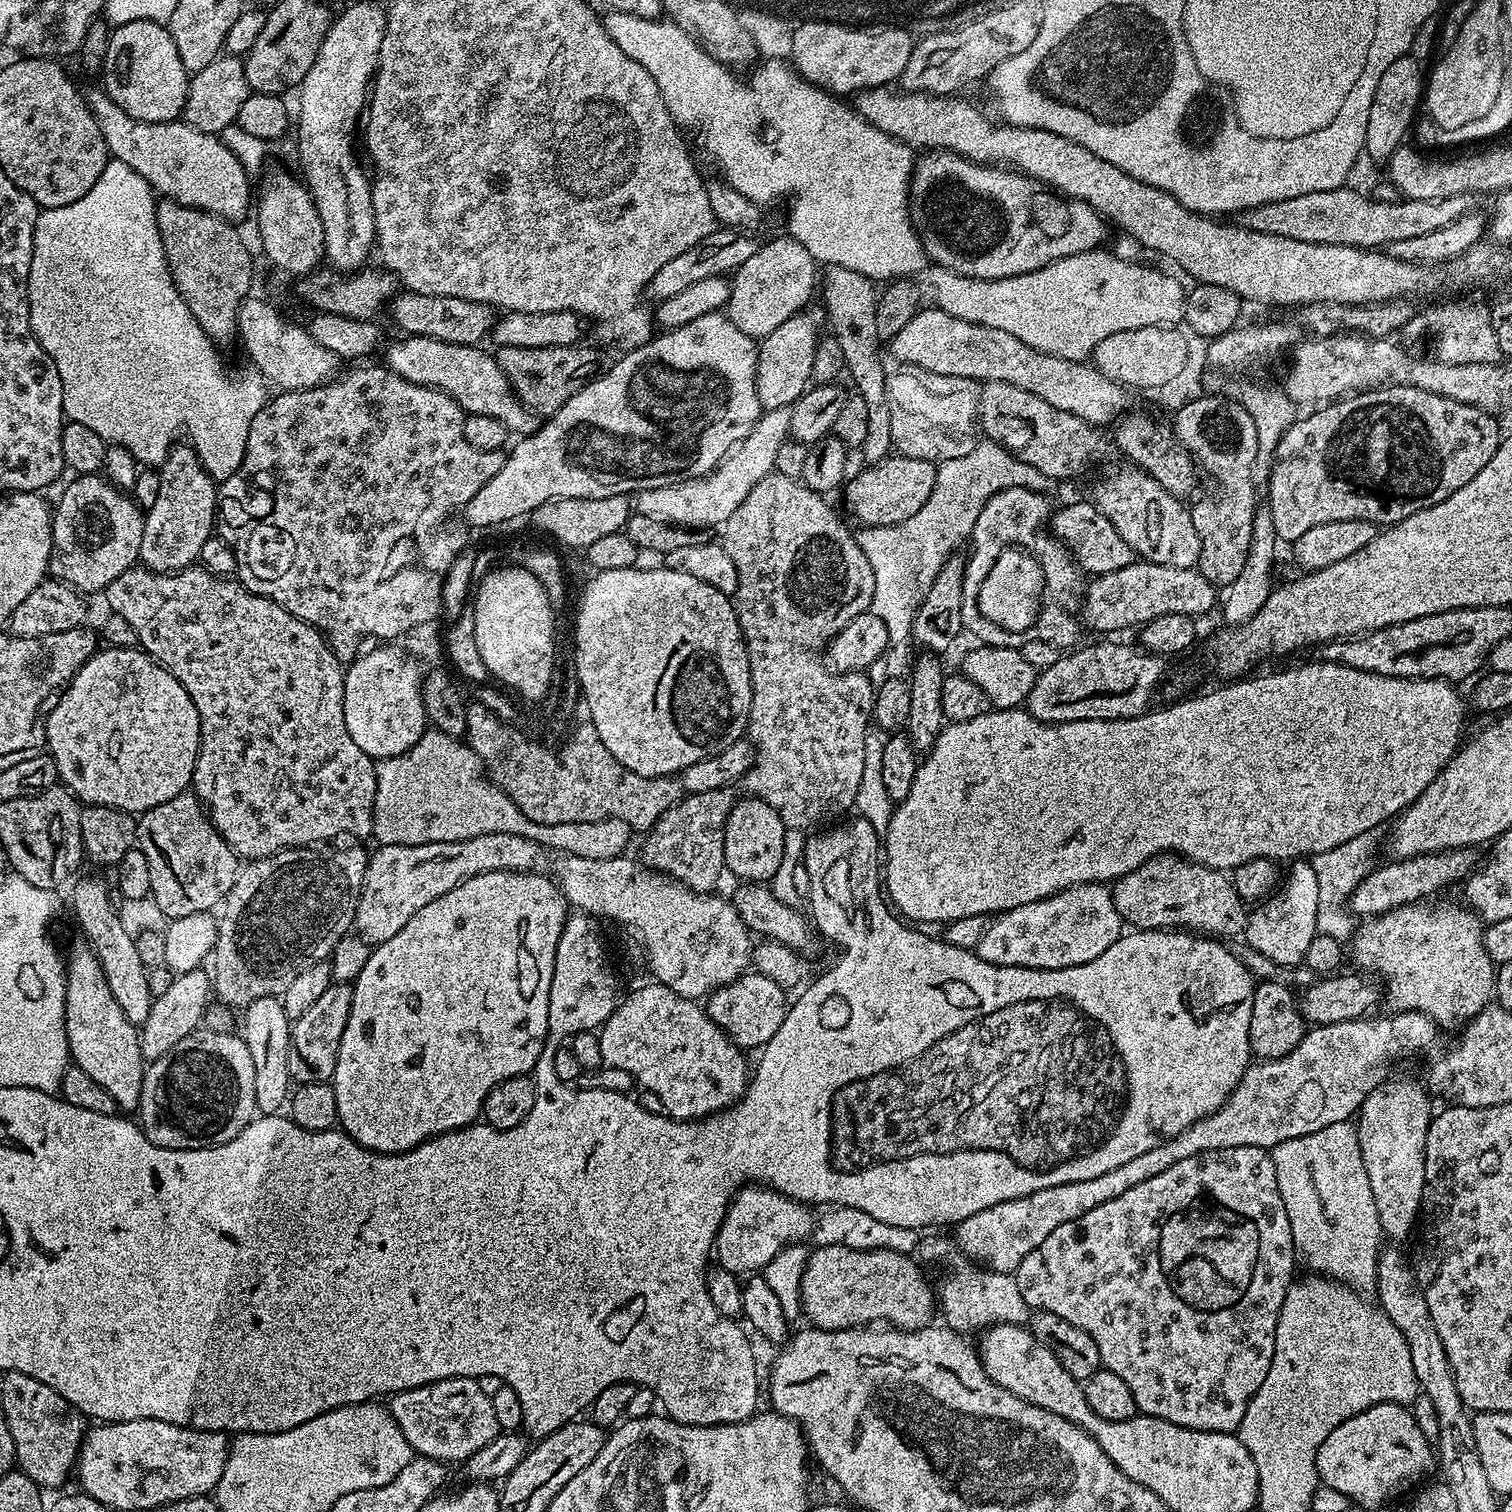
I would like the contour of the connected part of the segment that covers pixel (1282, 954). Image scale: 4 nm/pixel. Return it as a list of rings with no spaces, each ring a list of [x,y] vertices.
[[[1300,858],[1291,865],[1288,877],[1267,900],[1257,903],[1248,913],[1248,927],[1243,939],[1260,956],[1280,964],[1303,965],[1306,949],[1317,936],[1315,918],[1318,916],[1318,878],[1307,859]]]

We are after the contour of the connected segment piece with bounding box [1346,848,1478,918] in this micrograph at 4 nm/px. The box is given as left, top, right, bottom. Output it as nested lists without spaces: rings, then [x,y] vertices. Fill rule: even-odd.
[[[1447,848],[1445,852],[1427,852],[1421,856],[1405,856],[1393,859],[1385,868],[1373,867],[1368,876],[1362,878],[1347,901],[1351,915],[1356,918],[1380,916],[1401,904],[1413,904],[1420,896],[1432,896],[1451,884],[1459,885],[1472,875],[1477,867],[1472,848]]]

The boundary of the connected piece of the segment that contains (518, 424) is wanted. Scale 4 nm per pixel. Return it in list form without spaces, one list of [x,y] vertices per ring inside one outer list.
[[[405,335],[400,339],[404,340],[396,340],[388,349],[383,349],[383,363],[394,374],[450,394],[465,413],[490,414],[490,418],[498,418],[498,422],[517,437],[530,436],[540,429],[541,417],[517,398],[491,351],[483,352],[483,347],[470,344],[447,344],[429,336]]]

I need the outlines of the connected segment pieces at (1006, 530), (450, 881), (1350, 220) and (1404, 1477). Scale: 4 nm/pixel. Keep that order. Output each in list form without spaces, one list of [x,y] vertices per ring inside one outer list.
[[[1007,488],[996,492],[982,506],[978,518],[972,527],[970,543],[972,549],[964,560],[964,577],[962,590],[964,591],[964,605],[960,611],[962,624],[977,636],[977,641],[988,642],[994,632],[991,621],[984,619],[976,604],[977,589],[982,586],[987,574],[994,567],[994,562],[1004,552],[1013,546],[1024,546],[1027,540],[1032,540],[1040,532],[1040,527],[1049,523],[1054,511],[1054,504],[1044,497],[1043,491],[1034,488]]]
[[[495,832],[458,842],[380,844],[377,849],[368,858],[354,921],[355,931],[372,946],[394,938],[422,906],[442,898],[463,880],[487,872],[532,872],[538,845],[525,836]]]
[[[1349,186],[1334,190],[1318,190],[1314,194],[1298,194],[1298,198],[1286,198],[1282,202],[1266,202],[1262,206],[1241,211],[1238,223],[1241,228],[1258,230],[1262,234],[1274,234],[1282,238],[1294,238],[1298,242],[1337,244],[1351,248],[1380,250],[1406,238],[1418,238],[1418,234],[1430,234],[1442,226],[1450,226],[1470,208],[1467,196],[1455,196],[1445,200],[1405,200],[1378,202],[1371,195],[1355,192]]]
[[[1375,1404],[1354,1418],[1346,1418],[1342,1426],[1326,1434],[1326,1442],[1318,1446],[1316,1469],[1320,1483],[1334,1486],[1346,1494],[1353,1505],[1380,1508],[1407,1480],[1416,1480],[1434,1464],[1434,1448],[1426,1434],[1418,1430],[1418,1422],[1402,1404]]]

